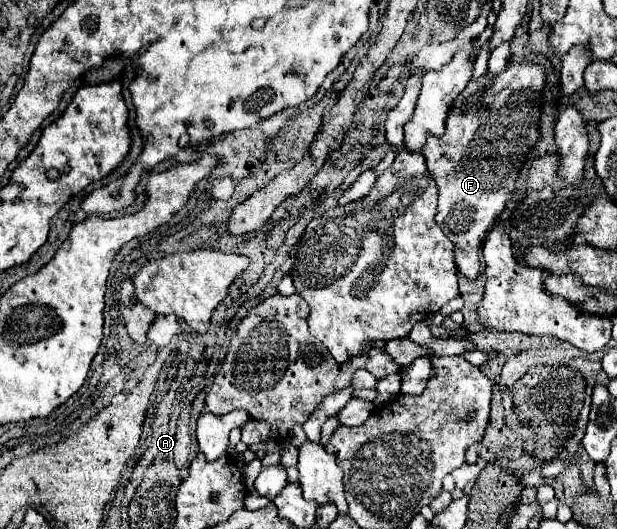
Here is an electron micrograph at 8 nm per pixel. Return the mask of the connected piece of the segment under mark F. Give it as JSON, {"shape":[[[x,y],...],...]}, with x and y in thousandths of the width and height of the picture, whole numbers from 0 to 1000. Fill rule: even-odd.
{"shape":[[[859,115],[830,119],[820,134],[807,138],[797,157],[791,157],[788,146],[781,146],[778,157],[791,161],[791,168],[752,168],[726,214],[723,251],[713,263],[694,263],[684,285],[713,361],[703,418],[739,467],[742,512],[765,531],[778,520],[775,474],[784,448],[820,384],[833,372],[833,293],[853,289],[872,267],[885,134]],[[833,248],[853,248],[856,267],[840,263]]]}

